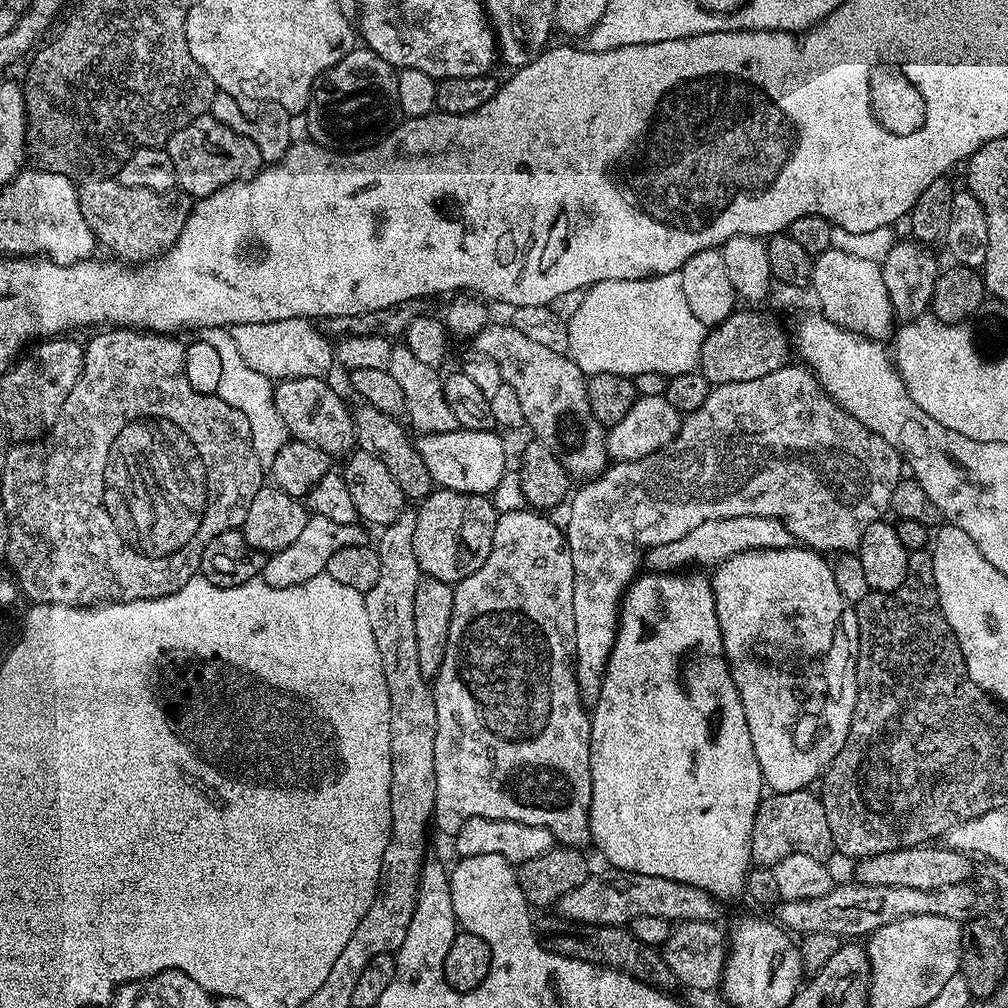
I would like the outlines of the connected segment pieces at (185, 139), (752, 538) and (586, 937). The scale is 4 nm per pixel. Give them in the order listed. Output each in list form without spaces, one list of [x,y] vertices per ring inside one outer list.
[[[211,114],[202,115],[182,126],[182,130],[169,138],[166,147],[170,158],[174,158],[177,185],[192,198],[214,194],[214,190],[235,180],[249,180],[265,167],[258,146],[254,146],[250,138],[218,122]]]
[[[739,516],[725,520],[707,520],[702,526],[694,526],[686,538],[671,540],[665,544],[653,544],[643,553],[642,564],[652,574],[676,574],[688,570],[691,564],[721,564],[734,554],[742,554],[746,550],[762,550],[763,548],[790,548],[794,541],[788,532],[788,525],[778,518],[758,518],[757,516]]]
[[[544,914],[535,921],[536,937],[541,946],[559,956],[581,960],[587,964],[596,964],[600,968],[613,968],[635,980],[641,980],[652,988],[659,988],[661,992],[675,993],[678,981],[674,970],[664,960],[664,953],[660,948],[646,946],[646,942],[638,942],[634,938],[631,927],[615,924],[579,924],[573,920],[566,920],[559,915]]]

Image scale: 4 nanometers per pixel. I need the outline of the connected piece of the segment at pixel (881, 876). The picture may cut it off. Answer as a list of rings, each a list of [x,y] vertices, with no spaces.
[[[917,846],[899,848],[886,854],[867,856],[855,865],[855,879],[870,886],[914,886],[914,890],[938,890],[942,886],[965,883],[972,872],[972,864],[963,852],[947,846]]]

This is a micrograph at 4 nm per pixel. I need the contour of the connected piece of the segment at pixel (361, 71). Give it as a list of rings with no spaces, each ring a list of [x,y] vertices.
[[[366,46],[353,48],[350,54],[346,54],[346,58],[342,58],[342,62],[330,66],[330,70],[326,70],[314,82],[306,109],[308,140],[323,148],[330,148],[334,152],[355,152],[379,144],[402,120],[402,113],[398,106],[396,73],[397,69],[387,64],[381,56],[374,54]]]

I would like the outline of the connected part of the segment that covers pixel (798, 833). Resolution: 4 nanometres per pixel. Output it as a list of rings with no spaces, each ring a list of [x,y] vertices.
[[[808,788],[765,795],[754,814],[750,850],[756,866],[774,866],[782,858],[790,858],[790,854],[810,854],[810,858],[827,861],[834,852],[832,831],[819,795]]]

